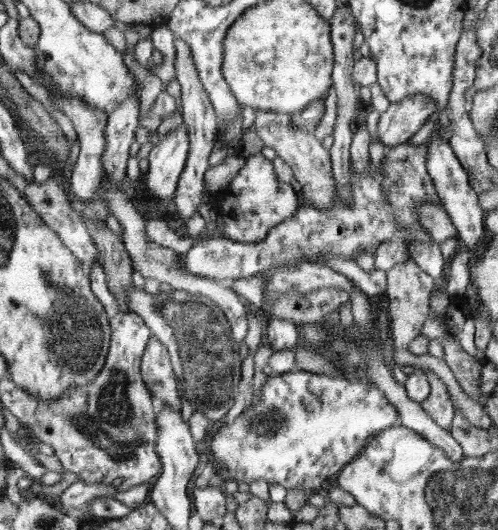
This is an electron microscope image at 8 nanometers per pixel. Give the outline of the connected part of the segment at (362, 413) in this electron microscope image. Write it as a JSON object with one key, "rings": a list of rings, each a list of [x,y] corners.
{"rings":[[[292,370],[269,376],[249,408],[242,411],[233,423],[225,423],[213,434],[205,456],[211,458],[215,468],[219,468],[223,482],[235,478],[238,484],[250,485],[255,480],[265,480],[267,484],[279,484],[287,490],[317,492],[328,476],[336,475],[359,457],[373,436],[399,424],[399,420],[400,412],[389,402],[384,391],[374,385],[321,372]]]}

